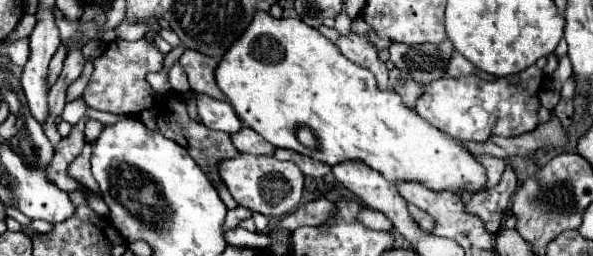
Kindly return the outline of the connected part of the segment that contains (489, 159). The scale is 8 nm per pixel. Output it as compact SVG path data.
M483 154L483 156L479 156L477 160L479 160L479 162L485 166L485 170L487 170L487 186L495 186L495 184L499 182L505 166L507 166L505 160L495 158L495 156L489 156L489 154Z

